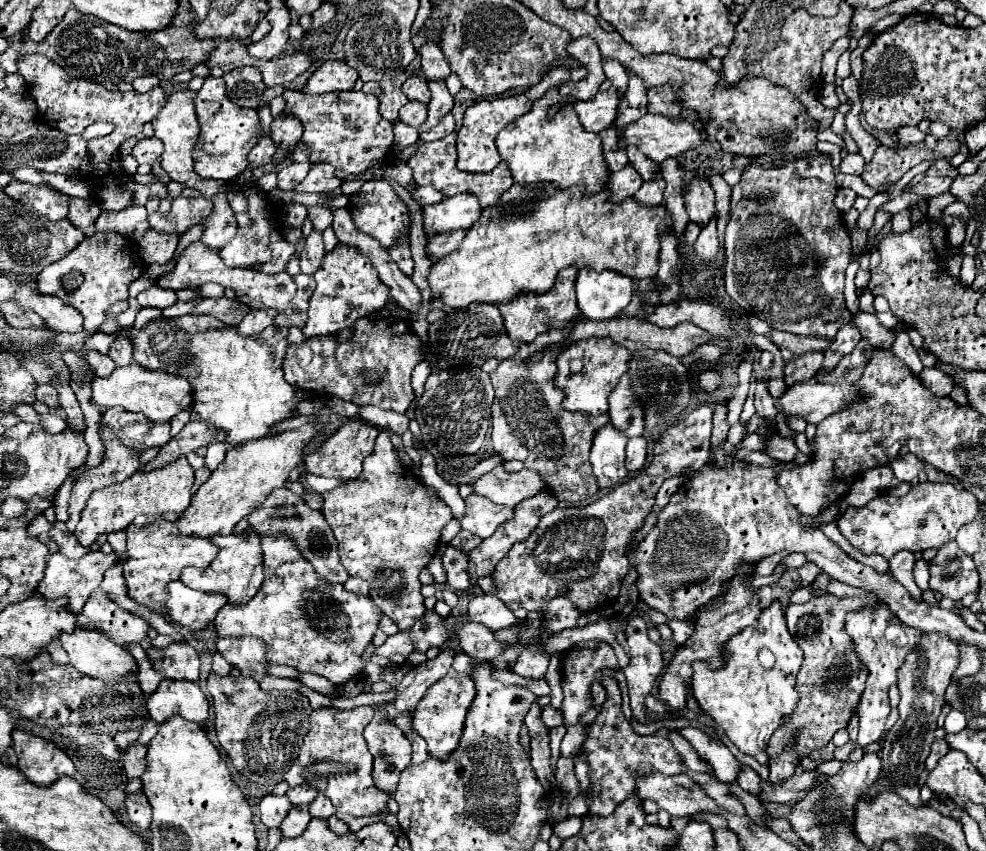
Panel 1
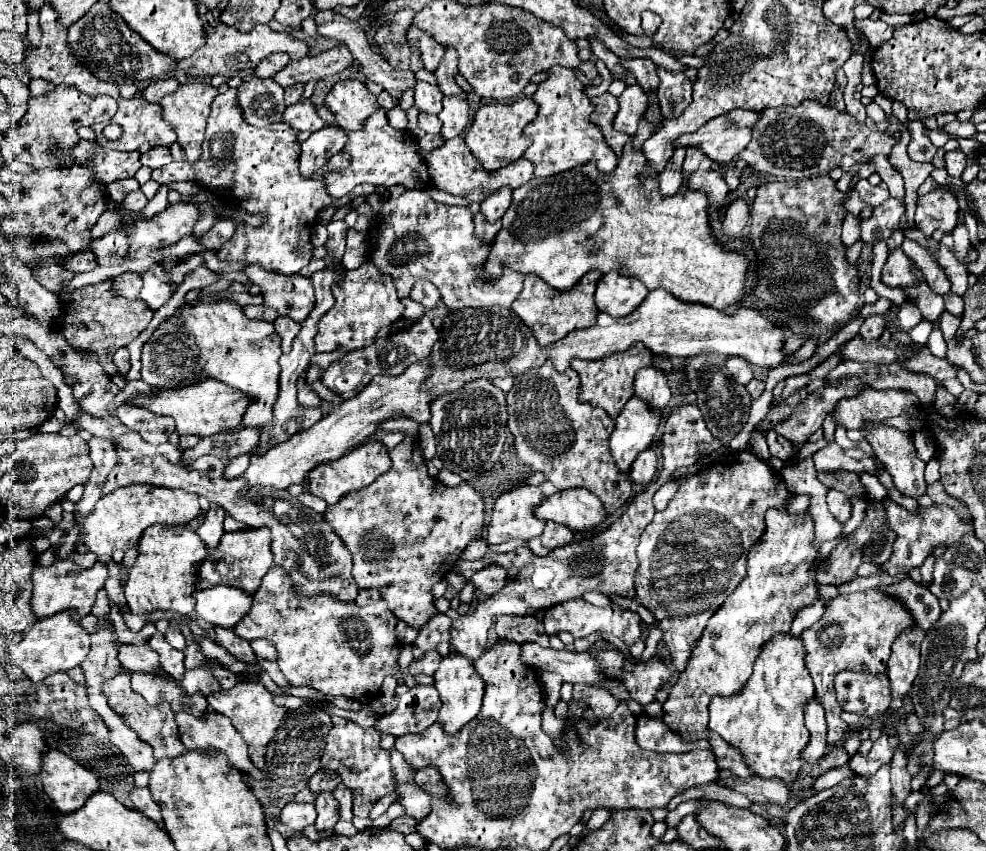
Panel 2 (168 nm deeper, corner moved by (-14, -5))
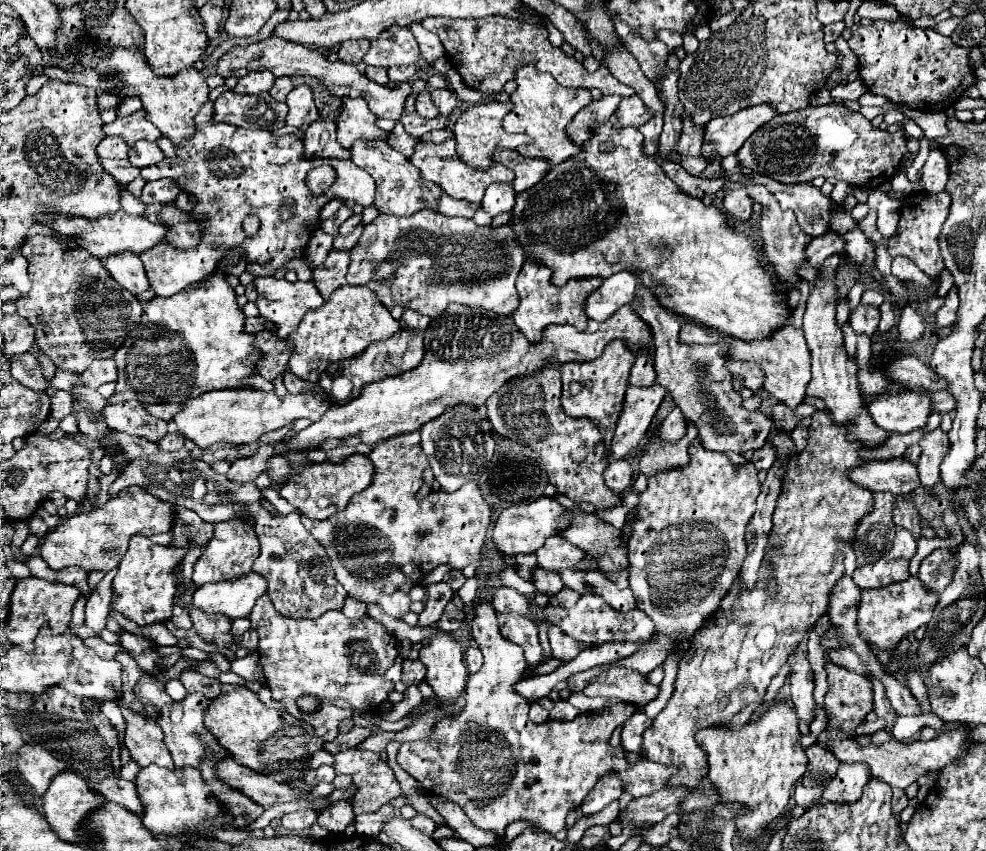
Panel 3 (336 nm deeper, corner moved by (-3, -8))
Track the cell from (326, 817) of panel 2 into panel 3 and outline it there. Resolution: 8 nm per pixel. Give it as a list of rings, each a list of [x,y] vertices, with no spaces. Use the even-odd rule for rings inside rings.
[[[338,800],[332,806],[328,806],[324,814],[318,814],[318,824],[334,834],[342,834],[352,820],[354,820],[354,812],[348,800]]]

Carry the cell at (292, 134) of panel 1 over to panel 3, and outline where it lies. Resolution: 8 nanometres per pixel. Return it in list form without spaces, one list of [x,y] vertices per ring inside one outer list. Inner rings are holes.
[[[302,84],[302,86],[296,86],[288,98],[286,98],[286,104],[290,108],[288,116],[286,116],[286,124],[288,126],[308,126],[310,122],[316,122],[320,116],[318,116],[318,110],[314,106],[314,100],[312,100],[312,90],[310,86]]]

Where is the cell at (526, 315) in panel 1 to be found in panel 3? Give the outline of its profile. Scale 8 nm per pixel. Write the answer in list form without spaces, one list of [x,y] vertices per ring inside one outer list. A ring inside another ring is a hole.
[[[526,260],[518,274],[518,280],[516,280],[516,288],[520,294],[520,306],[512,312],[512,320],[532,344],[540,342],[542,332],[546,330],[548,324],[572,324],[576,330],[584,330],[586,320],[588,320],[588,316],[584,314],[584,298],[592,290],[596,290],[600,286],[600,282],[602,282],[600,276],[578,278],[578,280],[570,280],[562,288],[556,288],[550,282],[550,270],[546,266],[540,266],[534,260]]]

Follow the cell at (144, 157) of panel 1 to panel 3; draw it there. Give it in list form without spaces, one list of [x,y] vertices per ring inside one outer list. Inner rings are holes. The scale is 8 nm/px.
[[[140,140],[136,142],[136,146],[130,150],[130,164],[136,166],[136,168],[146,168],[146,166],[152,166],[156,162],[160,162],[164,158],[162,150],[152,144],[152,142],[146,142],[146,140]]]

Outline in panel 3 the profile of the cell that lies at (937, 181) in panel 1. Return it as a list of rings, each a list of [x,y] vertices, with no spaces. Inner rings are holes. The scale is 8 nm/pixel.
[[[830,230],[830,232],[826,232],[826,234],[818,236],[818,238],[812,238],[812,242],[810,242],[808,250],[806,250],[806,258],[816,268],[816,266],[822,266],[828,256],[832,256],[836,252],[838,254],[844,252],[844,248],[846,248],[844,236]]]

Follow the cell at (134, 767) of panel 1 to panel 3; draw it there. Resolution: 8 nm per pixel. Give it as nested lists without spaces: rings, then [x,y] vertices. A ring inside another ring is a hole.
[[[110,570],[106,578],[94,588],[94,594],[86,602],[86,626],[100,636],[100,632],[106,628],[108,612],[110,612],[110,594],[112,594],[112,580],[116,576],[116,570]]]

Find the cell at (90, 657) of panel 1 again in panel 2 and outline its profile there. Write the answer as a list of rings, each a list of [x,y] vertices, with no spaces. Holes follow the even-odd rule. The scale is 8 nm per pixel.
[[[117,675],[115,679],[105,681],[103,691],[105,691],[107,699],[109,699],[109,707],[123,719],[123,723],[129,729],[133,729],[139,735],[141,741],[145,741],[147,745],[153,747],[153,755],[155,755],[157,761],[163,759],[163,757],[179,757],[179,755],[183,755],[187,751],[185,745],[179,739],[179,729],[177,729],[173,711],[169,707],[151,707],[141,695],[135,695],[131,691],[127,675]]]

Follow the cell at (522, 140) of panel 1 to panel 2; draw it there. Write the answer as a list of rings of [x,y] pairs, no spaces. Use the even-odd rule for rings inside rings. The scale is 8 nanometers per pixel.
[[[551,67],[547,71],[547,79],[537,85],[533,101],[539,105],[539,111],[537,117],[523,131],[533,141],[523,157],[533,163],[535,177],[555,175],[577,165],[585,165],[587,161],[597,161],[603,173],[611,173],[617,167],[617,155],[605,143],[599,127],[591,125],[589,121],[595,105],[585,95],[585,85],[571,69]]]

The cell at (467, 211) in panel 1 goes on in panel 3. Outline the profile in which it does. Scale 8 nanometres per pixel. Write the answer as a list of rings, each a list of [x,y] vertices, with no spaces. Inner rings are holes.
[[[490,184],[482,198],[482,210],[490,216],[510,212],[514,206],[514,188],[512,184]]]

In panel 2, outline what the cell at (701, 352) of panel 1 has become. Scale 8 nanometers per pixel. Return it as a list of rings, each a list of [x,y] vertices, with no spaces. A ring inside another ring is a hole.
[[[729,357],[727,359],[727,369],[731,371],[733,379],[741,385],[747,385],[751,379],[753,379],[753,367],[751,363],[747,363],[745,359],[739,359],[739,357]]]

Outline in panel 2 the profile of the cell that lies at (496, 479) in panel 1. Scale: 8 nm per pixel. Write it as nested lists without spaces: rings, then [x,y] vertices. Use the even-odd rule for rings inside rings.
[[[565,489],[541,503],[535,513],[545,521],[555,521],[571,531],[589,531],[607,519],[605,505],[587,489]]]

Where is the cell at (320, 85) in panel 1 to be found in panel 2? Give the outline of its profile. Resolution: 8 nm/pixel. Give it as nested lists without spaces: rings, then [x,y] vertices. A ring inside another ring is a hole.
[[[361,81],[335,83],[325,103],[327,109],[335,115],[337,125],[347,131],[363,129],[367,117],[379,109],[377,97]]]

